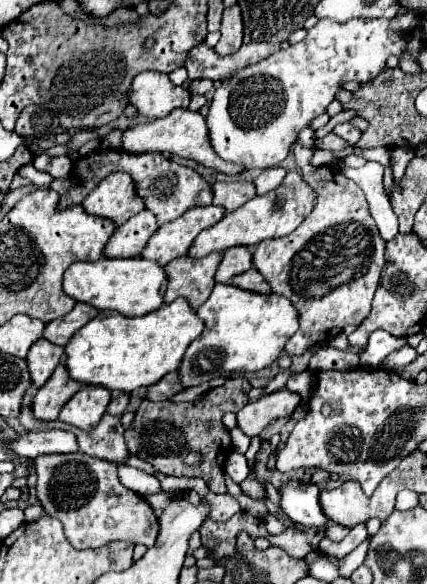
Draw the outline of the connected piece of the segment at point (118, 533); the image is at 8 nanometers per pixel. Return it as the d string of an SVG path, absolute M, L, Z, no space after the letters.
M86 453L70 455L42 455L34 459L36 465L36 495L46 515L64 525L64 535L74 549L96 549L110 541L130 541L152 547L158 537L158 517L150 503L124 487L118 479L118 465L86 457Z

